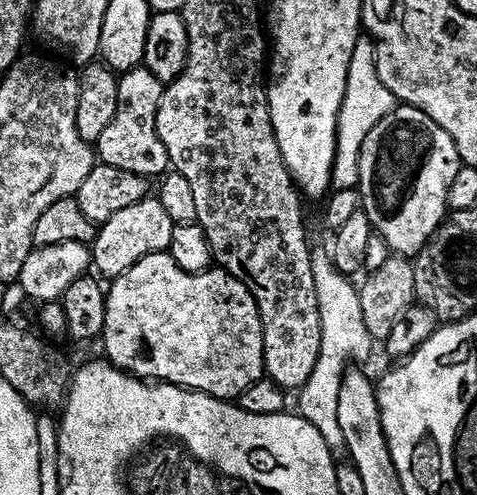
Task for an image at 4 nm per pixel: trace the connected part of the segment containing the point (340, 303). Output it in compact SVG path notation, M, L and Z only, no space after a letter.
M313 244L310 250L312 261L312 275L314 292L317 295L317 312L320 313L320 353L317 354L316 365L309 374L305 385L297 390L298 407L297 414L316 426L317 432L324 438L331 454L340 457L345 454L344 435L340 431L340 423L337 420L337 394L340 389L342 375L347 368L350 359L366 358L374 340L368 329L364 326L361 316L360 301L357 286L347 276L335 269L331 261L329 248L323 244Z

